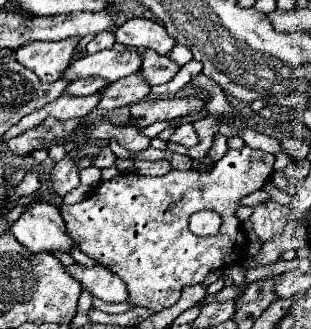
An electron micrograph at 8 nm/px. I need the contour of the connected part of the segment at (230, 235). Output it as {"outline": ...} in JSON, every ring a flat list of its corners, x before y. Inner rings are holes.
{"outline":[[249,147,243,149,229,149,209,173,199,171,169,171,163,177,145,177,139,173,121,173,109,181,101,181,81,203,63,205,61,217,65,219,67,233,73,243,99,265,107,267,115,275,119,275,129,291,127,303,131,307,145,307,153,313,175,305,181,297,181,289,185,285,199,285,209,271,227,267,237,263,245,255,247,237,241,231,241,223,235,217,239,209,237,201,253,191,257,191,273,173,275,155,265,151,255,151],[213,209,221,215,223,223,217,235,211,237,197,237,189,231,189,217,195,211]]}

